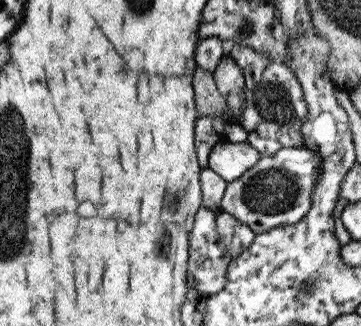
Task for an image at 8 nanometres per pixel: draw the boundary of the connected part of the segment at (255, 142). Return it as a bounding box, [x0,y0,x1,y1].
[229,45,308,156]

